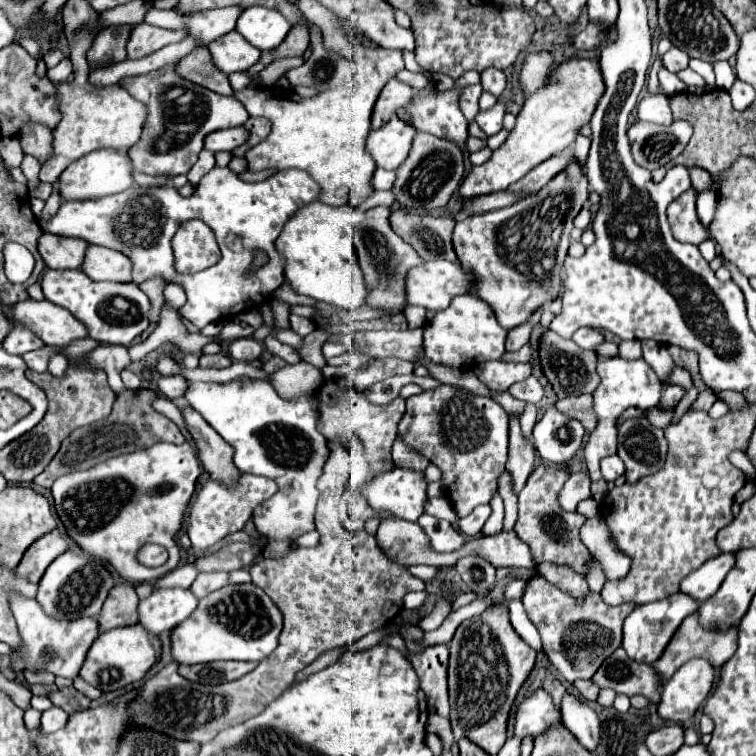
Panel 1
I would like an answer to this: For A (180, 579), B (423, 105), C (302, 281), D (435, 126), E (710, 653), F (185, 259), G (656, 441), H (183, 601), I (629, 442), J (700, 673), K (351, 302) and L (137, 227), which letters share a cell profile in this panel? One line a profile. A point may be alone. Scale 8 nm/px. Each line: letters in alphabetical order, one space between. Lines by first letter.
A
B D
C K
E
F
G I
H
J
L

